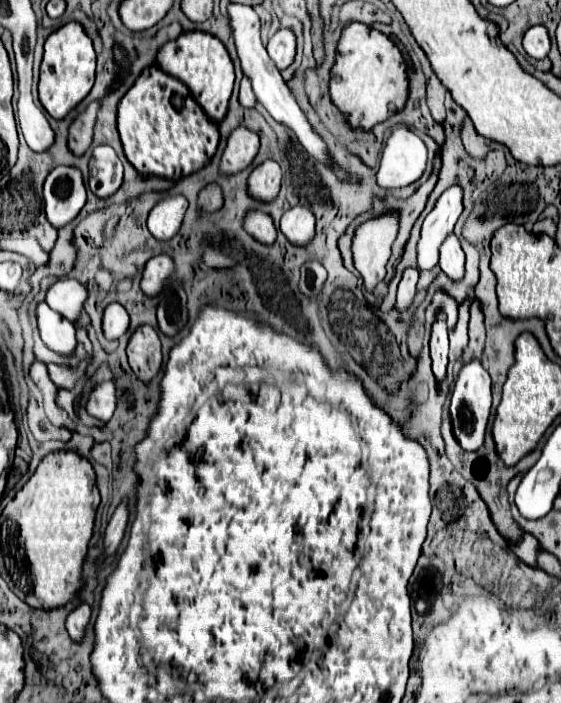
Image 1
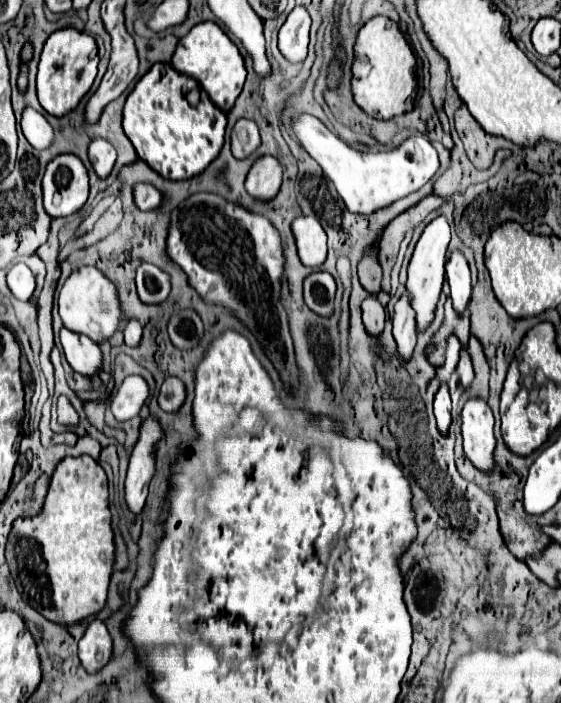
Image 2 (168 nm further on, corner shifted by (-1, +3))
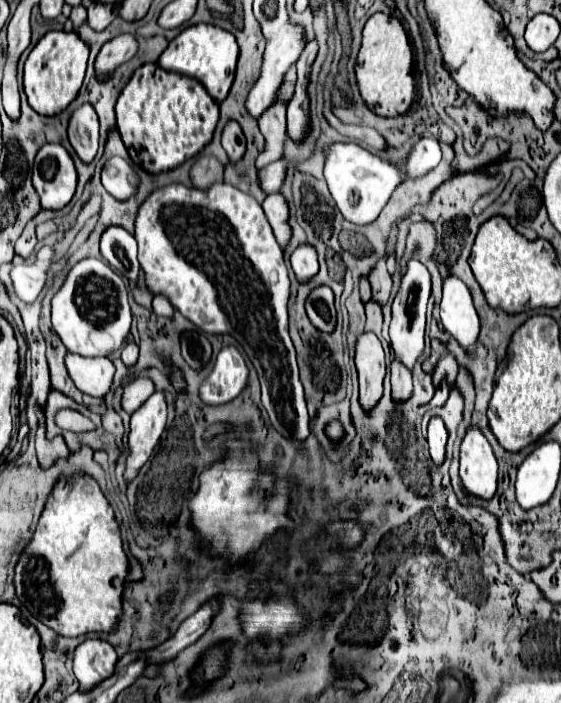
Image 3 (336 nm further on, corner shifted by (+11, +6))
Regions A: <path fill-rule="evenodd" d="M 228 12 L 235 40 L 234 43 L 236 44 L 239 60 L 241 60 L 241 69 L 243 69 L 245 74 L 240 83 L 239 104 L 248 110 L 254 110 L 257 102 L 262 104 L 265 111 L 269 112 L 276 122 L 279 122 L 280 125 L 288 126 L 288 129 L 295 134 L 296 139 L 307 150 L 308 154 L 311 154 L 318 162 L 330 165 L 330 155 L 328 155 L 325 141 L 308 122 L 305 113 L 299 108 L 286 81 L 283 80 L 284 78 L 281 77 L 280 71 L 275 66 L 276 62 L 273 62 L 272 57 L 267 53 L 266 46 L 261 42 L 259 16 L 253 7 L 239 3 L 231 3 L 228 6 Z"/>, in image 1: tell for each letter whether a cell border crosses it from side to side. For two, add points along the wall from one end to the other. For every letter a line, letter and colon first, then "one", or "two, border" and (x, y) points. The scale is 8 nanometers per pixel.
A: two, border (245, 74), (250, 80), (252, 92), (258, 101)

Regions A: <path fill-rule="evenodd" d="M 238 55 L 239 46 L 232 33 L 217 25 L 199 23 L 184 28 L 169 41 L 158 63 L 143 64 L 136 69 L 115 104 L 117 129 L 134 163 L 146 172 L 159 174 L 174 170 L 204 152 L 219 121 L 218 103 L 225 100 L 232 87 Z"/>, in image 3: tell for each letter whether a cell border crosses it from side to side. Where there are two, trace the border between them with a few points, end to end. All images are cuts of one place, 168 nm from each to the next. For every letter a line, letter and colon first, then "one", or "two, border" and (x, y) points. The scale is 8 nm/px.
A: two, border (158, 63), (166, 70), (176, 71), (193, 77), (217, 103)

